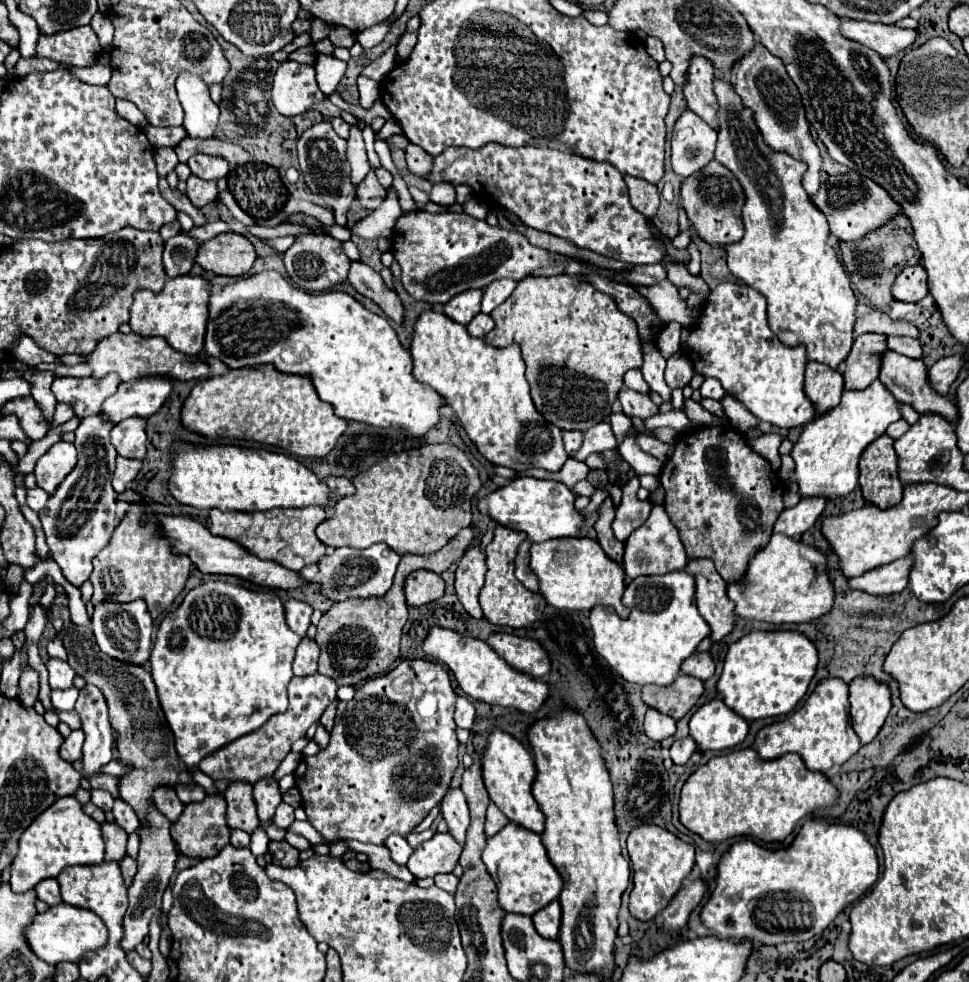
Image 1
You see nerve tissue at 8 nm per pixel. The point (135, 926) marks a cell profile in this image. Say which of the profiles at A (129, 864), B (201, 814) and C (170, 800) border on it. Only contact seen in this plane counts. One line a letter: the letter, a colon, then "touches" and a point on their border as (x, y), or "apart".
A: touches (135, 873)
B: touches (171, 834)
C: touches (162, 814)

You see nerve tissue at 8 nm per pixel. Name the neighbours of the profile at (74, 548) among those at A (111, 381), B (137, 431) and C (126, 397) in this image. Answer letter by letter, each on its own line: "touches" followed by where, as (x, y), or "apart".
A: touches (90, 416)
B: touches (111, 442)
C: touches (107, 418)

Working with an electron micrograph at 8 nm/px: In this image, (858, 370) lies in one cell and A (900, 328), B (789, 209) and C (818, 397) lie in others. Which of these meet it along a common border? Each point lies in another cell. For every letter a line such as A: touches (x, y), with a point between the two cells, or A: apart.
A: touches (871, 332)
B: touches (850, 349)
C: touches (844, 381)

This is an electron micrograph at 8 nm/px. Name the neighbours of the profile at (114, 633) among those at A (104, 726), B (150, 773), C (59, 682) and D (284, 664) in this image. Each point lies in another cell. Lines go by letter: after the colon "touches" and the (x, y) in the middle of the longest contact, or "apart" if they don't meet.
A: apart
B: touches (110, 655)
C: apart
D: touches (150, 652)

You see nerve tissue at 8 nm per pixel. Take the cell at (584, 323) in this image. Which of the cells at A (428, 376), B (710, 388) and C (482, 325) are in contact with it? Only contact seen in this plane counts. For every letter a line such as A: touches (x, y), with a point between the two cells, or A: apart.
A: touches (526, 380)
B: apart
C: touches (494, 324)

